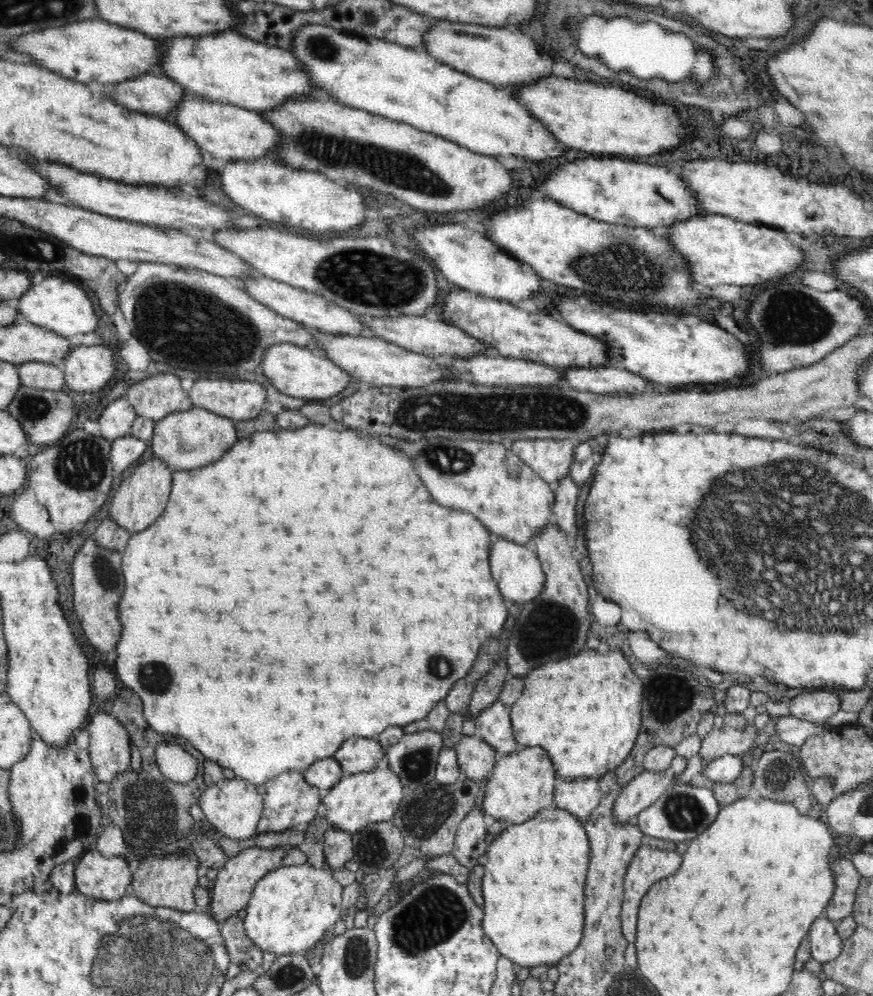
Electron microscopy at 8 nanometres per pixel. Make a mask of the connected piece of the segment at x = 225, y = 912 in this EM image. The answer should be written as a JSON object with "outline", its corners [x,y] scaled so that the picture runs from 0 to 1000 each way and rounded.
{"outline":[[[332,848],[324,850],[316,850],[315,852],[302,852],[297,850],[284,850],[277,855],[273,856],[271,859],[263,860],[257,865],[257,869],[251,871],[249,881],[243,886],[241,894],[241,908],[236,914],[245,925],[254,928],[257,924],[263,922],[281,913],[284,910],[284,904],[289,900],[289,894],[296,884],[300,884],[307,876],[325,869],[325,859],[328,859],[328,851]]]}

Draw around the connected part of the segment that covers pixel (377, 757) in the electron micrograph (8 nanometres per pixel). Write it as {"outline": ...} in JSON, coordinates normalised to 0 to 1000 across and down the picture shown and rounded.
{"outline":[[[403,740],[392,745],[380,760],[389,766],[394,777],[410,777],[440,768],[440,750],[433,742]]]}

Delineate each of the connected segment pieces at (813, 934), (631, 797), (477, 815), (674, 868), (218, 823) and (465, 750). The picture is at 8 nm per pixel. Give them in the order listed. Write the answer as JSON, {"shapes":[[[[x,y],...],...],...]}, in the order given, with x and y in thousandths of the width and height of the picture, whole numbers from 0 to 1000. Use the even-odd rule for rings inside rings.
{"shapes":[[[[942,920],[935,922],[926,934],[928,957],[935,966],[947,967],[955,964],[967,952],[966,942],[958,935],[956,926]]],[[[774,758],[762,774],[739,773],[735,777],[726,779],[715,788],[710,799],[701,807],[701,822],[710,826],[726,824],[735,813],[749,807],[761,797],[763,791],[772,788],[772,779],[781,777],[786,773],[786,767],[788,762]]],[[[543,810],[525,829],[518,851],[518,858],[527,867],[538,871],[545,867],[548,859],[557,857],[557,837],[559,829],[554,825],[554,814]]],[[[742,848],[726,857],[715,880],[715,902],[710,914],[712,937],[719,946],[729,946],[731,914],[735,902],[747,888],[777,876],[781,858],[777,855],[761,855]]],[[[275,780],[255,782],[247,788],[239,789],[227,803],[235,821],[247,833],[268,843],[281,843],[294,837],[293,829],[302,811],[300,798],[296,796],[294,788]]],[[[544,737],[530,738],[528,743],[517,751],[522,754],[527,777],[532,776],[534,780],[541,783],[559,781],[572,761],[568,752]]]]}

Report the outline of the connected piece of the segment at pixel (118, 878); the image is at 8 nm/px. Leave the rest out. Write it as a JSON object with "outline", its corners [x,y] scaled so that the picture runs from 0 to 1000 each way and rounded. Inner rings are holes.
{"outline":[[[104,851],[86,864],[87,894],[110,904],[129,905],[148,897],[149,868],[140,860],[120,860]]]}

